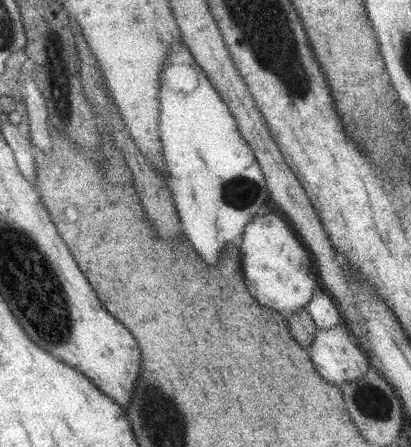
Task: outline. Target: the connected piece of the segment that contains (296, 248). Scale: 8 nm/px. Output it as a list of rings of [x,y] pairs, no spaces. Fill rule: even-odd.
[[[264,210],[245,226],[242,240],[241,264],[250,294],[262,306],[272,308],[284,318],[305,308],[318,287],[318,268],[286,217]]]

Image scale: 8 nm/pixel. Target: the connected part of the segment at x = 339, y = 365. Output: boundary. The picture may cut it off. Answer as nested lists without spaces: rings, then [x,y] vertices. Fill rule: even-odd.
[[[344,324],[332,327],[330,330],[319,330],[311,344],[310,355],[312,362],[318,370],[318,374],[332,382],[332,384],[344,384],[362,378],[372,366],[369,355],[360,349],[360,343],[354,338]]]

